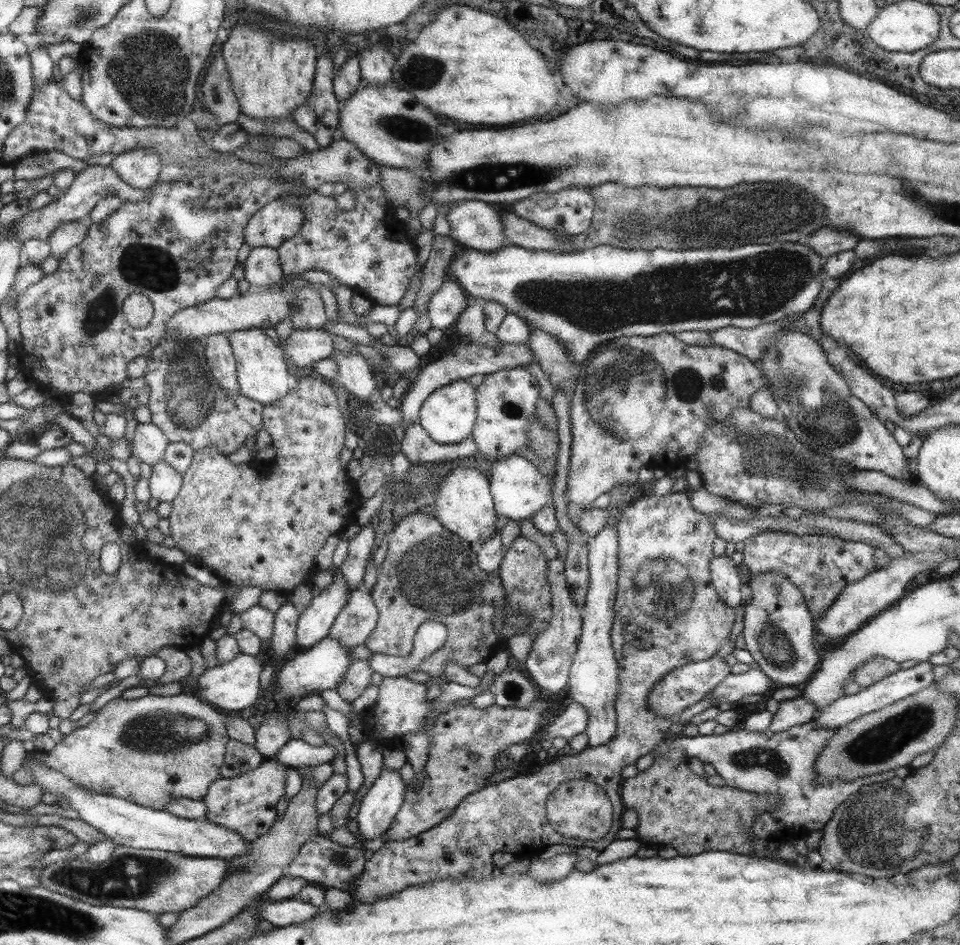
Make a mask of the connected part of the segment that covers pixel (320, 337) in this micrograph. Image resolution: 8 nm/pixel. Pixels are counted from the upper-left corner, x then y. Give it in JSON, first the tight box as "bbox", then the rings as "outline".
{"bbox":[278,329,336,368],"outline":[[[293,329],[288,338],[278,342],[284,348],[285,356],[290,357],[298,368],[313,367],[315,362],[332,356],[336,351],[331,334],[324,329]]]}

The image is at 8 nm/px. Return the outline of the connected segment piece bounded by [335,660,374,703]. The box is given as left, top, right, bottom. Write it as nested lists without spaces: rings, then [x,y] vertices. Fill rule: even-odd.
[[[353,660],[350,668],[346,670],[346,676],[342,676],[335,690],[346,702],[352,703],[356,698],[362,696],[364,688],[370,686],[373,674],[374,671],[370,669],[368,660]]]

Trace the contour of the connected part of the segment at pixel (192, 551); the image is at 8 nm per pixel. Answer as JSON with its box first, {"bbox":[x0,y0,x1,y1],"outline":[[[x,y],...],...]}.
{"bbox":[169,377,363,594],"outline":[[[313,377],[296,379],[296,385],[283,399],[274,401],[271,405],[264,406],[264,427],[269,432],[272,444],[276,449],[274,462],[265,466],[262,462],[252,461],[245,464],[233,464],[226,459],[229,454],[218,452],[218,448],[209,446],[195,451],[193,461],[184,474],[184,482],[181,484],[181,492],[173,500],[169,526],[170,537],[176,542],[176,548],[184,554],[188,554],[190,560],[199,566],[204,566],[220,576],[224,585],[235,587],[254,586],[264,591],[272,591],[277,594],[293,591],[296,586],[306,583],[314,571],[318,570],[317,556],[326,545],[326,538],[337,534],[340,528],[347,527],[355,518],[357,508],[363,500],[359,497],[357,485],[347,479],[346,471],[340,466],[340,453],[344,447],[344,434],[346,434],[346,419],[341,411],[337,400],[336,386],[330,381],[320,380]]]}

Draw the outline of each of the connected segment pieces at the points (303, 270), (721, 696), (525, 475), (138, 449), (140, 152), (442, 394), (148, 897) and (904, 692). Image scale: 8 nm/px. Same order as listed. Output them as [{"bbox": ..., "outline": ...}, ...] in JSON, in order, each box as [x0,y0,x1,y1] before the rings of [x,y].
[{"bbox":[279,184,419,304],"outline":[[[380,184],[372,188],[356,188],[353,193],[357,197],[356,206],[349,211],[336,208],[334,195],[330,198],[320,198],[320,216],[306,216],[305,226],[301,231],[281,247],[279,259],[283,274],[307,278],[313,271],[324,271],[330,273],[340,285],[362,288],[373,304],[398,304],[419,269],[416,263],[416,245],[409,240],[407,225],[394,215],[394,208]]]},{"bbox":[705,665,772,706],"outline":[[[752,665],[751,670],[747,672],[726,676],[705,699],[713,696],[716,699],[713,706],[718,706],[722,702],[740,701],[743,696],[750,696],[750,694],[767,696],[771,683],[772,680],[766,673]]]},{"bbox":[488,455,554,523],"outline":[[[519,455],[496,459],[492,463],[488,479],[498,517],[504,516],[517,523],[525,519],[531,521],[535,512],[551,503],[551,488],[554,486],[554,480],[549,476],[542,476],[534,463]]]},{"bbox":[133,423,170,465],"outline":[[[138,423],[133,438],[133,454],[139,462],[150,465],[163,460],[165,448],[170,444],[167,436],[154,423]]]},{"bbox":[112,147,165,190],"outline":[[[136,147],[117,155],[112,165],[130,186],[148,190],[158,183],[165,162],[152,148]]]},{"bbox":[419,379,477,444],"outline":[[[468,379],[441,386],[430,393],[419,410],[420,426],[438,444],[458,444],[473,436],[477,422],[477,386]]]},{"bbox":[40,845,227,915],"outline":[[[118,845],[116,852],[110,860],[103,863],[83,861],[82,859],[62,859],[48,865],[40,875],[41,885],[54,892],[61,892],[93,905],[118,905],[124,908],[137,908],[155,915],[169,912],[182,912],[187,908],[196,906],[201,898],[216,888],[224,880],[227,873],[227,859],[200,858],[184,856],[181,853],[170,853],[148,849],[132,848]]]},{"bbox":[813,662,936,729],"outline":[[[928,662],[911,664],[899,669],[891,676],[887,676],[880,682],[875,682],[872,686],[865,687],[860,692],[851,695],[845,695],[827,706],[825,710],[817,711],[813,719],[822,727],[829,729],[838,729],[854,720],[860,719],[861,716],[882,710],[882,708],[894,704],[900,700],[906,699],[922,691],[923,688],[933,686],[936,682],[935,672],[932,664]]]}]

